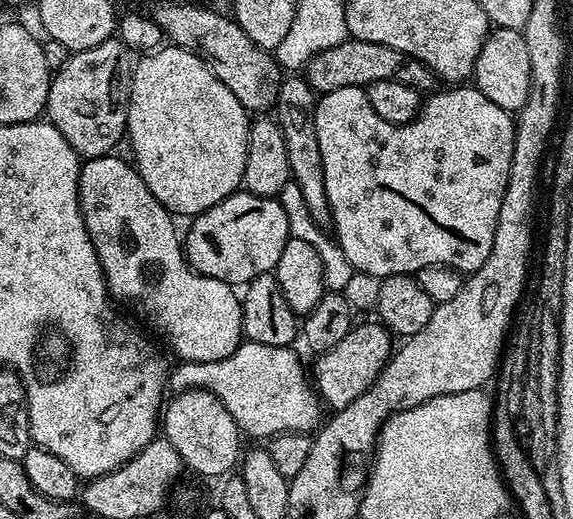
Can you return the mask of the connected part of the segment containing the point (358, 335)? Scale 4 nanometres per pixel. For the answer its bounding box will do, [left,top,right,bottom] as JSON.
[310,321,394,412]

